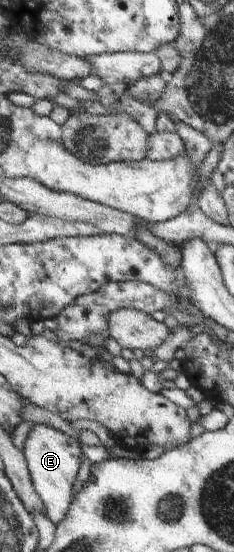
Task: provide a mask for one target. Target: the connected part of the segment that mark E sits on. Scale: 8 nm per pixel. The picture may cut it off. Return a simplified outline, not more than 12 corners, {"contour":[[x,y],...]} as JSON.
{"contour":[[35,424],[21,451],[54,525],[75,501],[79,441]]}

